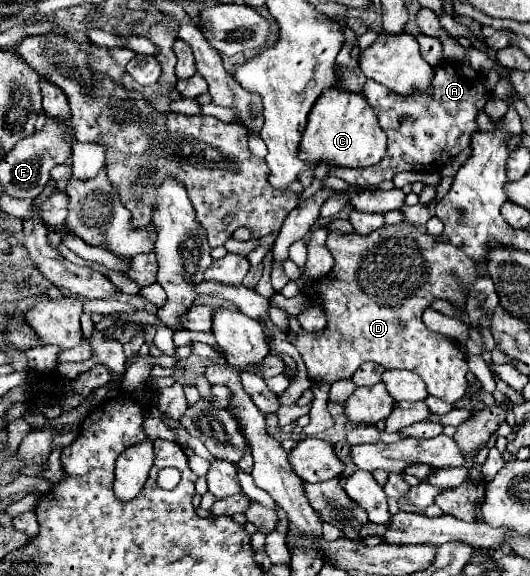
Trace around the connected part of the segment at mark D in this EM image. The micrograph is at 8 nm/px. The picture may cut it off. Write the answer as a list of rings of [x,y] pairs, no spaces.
[[[409,222],[383,226],[367,236],[355,232],[339,234],[331,230],[327,238],[327,248],[335,258],[335,268],[331,276],[313,282],[309,288],[309,296],[319,298],[319,302],[325,308],[327,326],[321,332],[301,330],[297,336],[289,336],[289,342],[293,342],[295,348],[299,348],[311,380],[333,384],[335,380],[351,378],[363,362],[375,362],[385,370],[411,370],[419,374],[427,384],[427,392],[451,406],[457,400],[461,400],[469,386],[465,378],[469,370],[465,354],[459,348],[459,344],[451,338],[427,330],[427,326],[421,320],[421,314],[437,298],[465,304],[465,294],[459,290],[459,282],[473,284],[473,280],[477,280],[475,262],[453,244],[439,242],[431,234],[421,234]]]

